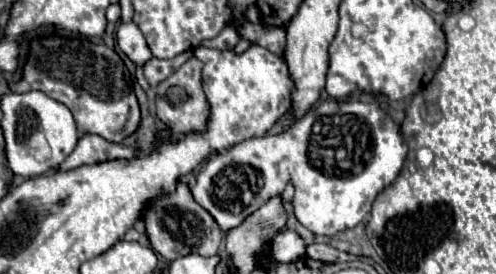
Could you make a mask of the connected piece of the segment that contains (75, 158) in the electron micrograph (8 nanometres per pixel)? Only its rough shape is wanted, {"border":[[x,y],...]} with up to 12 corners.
{"border":[[95,134],[79,138],[59,168],[135,158],[133,148]]}

